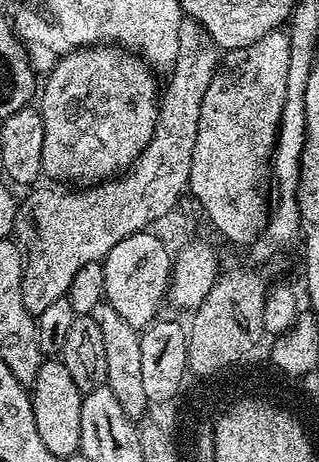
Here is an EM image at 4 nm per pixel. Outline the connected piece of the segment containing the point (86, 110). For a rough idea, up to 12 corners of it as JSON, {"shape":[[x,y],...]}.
{"shape":[[75,46],[41,84],[43,176],[90,186],[153,138],[142,56]]}

